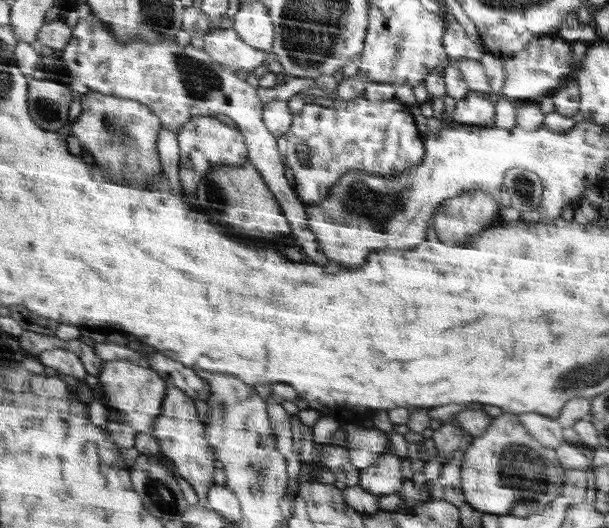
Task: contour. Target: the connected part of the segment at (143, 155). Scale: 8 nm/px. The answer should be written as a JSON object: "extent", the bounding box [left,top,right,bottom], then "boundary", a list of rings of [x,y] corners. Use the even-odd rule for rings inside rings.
{"extent":[69,94,160,190],"boundary":[[[98,94],[100,98],[88,98],[88,112],[83,110],[81,114],[69,124],[69,133],[78,138],[82,149],[86,149],[96,163],[98,163],[112,180],[126,182],[128,187],[134,186],[138,190],[146,190],[152,186],[151,180],[154,180],[160,172],[160,160],[156,152],[156,140],[160,132],[160,117],[148,108],[145,104],[137,100],[116,98],[116,96]]]}

